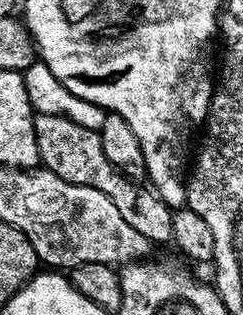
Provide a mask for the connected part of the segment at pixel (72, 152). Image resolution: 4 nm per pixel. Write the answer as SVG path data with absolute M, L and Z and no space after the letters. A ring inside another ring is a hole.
M35 113L34 118L37 151L42 168L48 169L49 172L55 173L69 183L97 187L97 191L105 191L105 195L109 195L109 199L113 199L117 211L121 211L125 223L129 223L129 227L133 227L133 231L141 231L141 235L145 235L145 239L149 239L152 243L171 241L172 206L166 205L158 193L150 188L147 188L148 190L139 189L143 187L112 167L109 159L105 159L105 147L101 147L98 129L81 127L81 123L73 123L73 119L69 119L65 115Z

